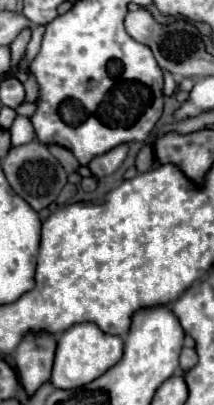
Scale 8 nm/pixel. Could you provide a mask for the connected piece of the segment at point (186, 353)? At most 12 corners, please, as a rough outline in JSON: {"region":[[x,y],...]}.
{"region":[[193,348],[181,350],[181,370],[197,364],[197,352]]}

